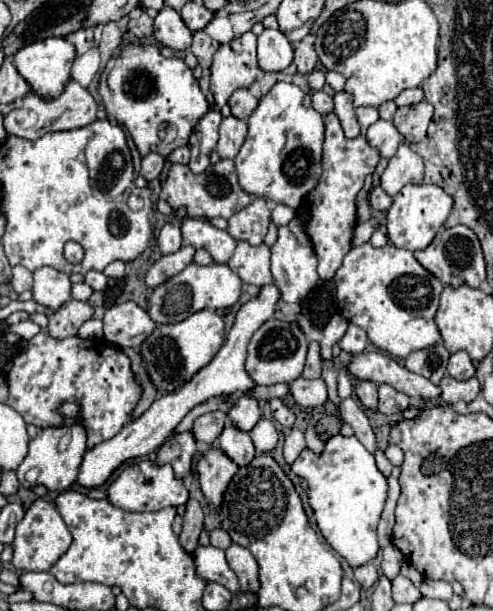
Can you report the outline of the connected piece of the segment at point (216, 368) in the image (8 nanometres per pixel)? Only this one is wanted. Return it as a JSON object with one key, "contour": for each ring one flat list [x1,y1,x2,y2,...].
{"contour":[[266,284,260,288,260,294,254,296,252,300,248,300,238,312,236,312,236,320,234,326,228,332,228,338,224,342,224,346,220,348,220,352,214,356,214,360,210,364,206,364,188,384,184,384,180,390,176,390,176,394,164,394,162,398,158,398,150,410,146,410,140,418,136,418,134,422,126,424,114,438,110,438,108,442,102,442,100,446,92,448,92,488,102,486,110,474,124,462,130,458,138,458,138,456,146,456,150,452,154,452,170,434,172,430,178,426,178,422,198,404,214,398,214,396,224,396,224,394,232,394,236,390,252,390,252,386,256,386,252,382,252,378,248,378,248,372,244,370,244,362,246,362,246,346,252,338,252,334,266,322,270,320,280,302,280,290,274,284]]}

